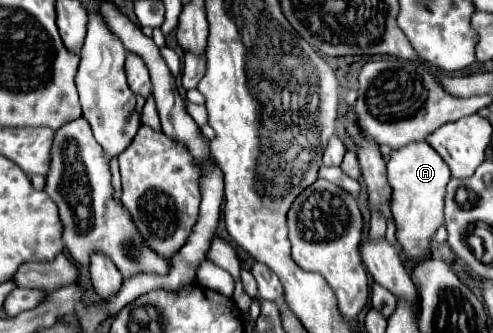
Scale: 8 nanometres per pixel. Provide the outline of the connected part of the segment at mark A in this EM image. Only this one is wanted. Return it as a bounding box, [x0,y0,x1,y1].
[386,142,450,260]

